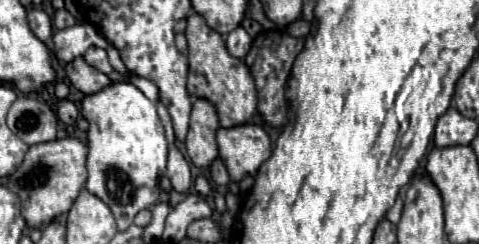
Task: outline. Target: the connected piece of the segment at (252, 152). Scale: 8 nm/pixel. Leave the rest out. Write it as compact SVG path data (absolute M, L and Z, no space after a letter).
M252 123L232 129L220 127L218 149L232 181L242 181L246 175L256 175L258 167L272 155L268 133Z

